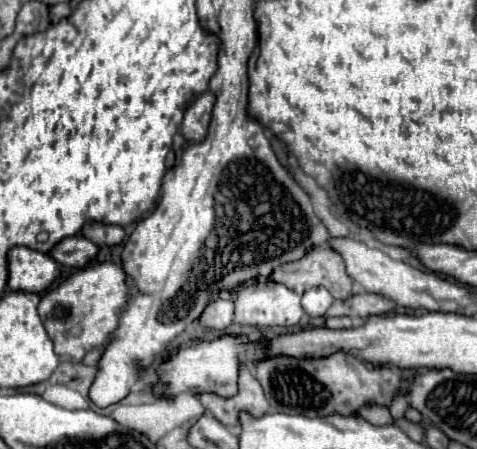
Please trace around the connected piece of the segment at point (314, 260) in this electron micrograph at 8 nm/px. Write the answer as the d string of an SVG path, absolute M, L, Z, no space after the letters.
M331 246L313 248L311 252L307 252L307 256L303 256L303 260L297 260L297 262L279 266L279 268L269 276L269 280L275 280L275 282L285 284L287 288L295 290L297 294L303 294L303 292L307 292L307 290L311 290L311 288L315 288L315 286L325 286L335 300L347 300L347 298L351 298L351 296L355 294L355 292L353 292L353 280L351 280L351 276L347 276L347 272L345 272L343 258L341 258L339 252L335 252Z

